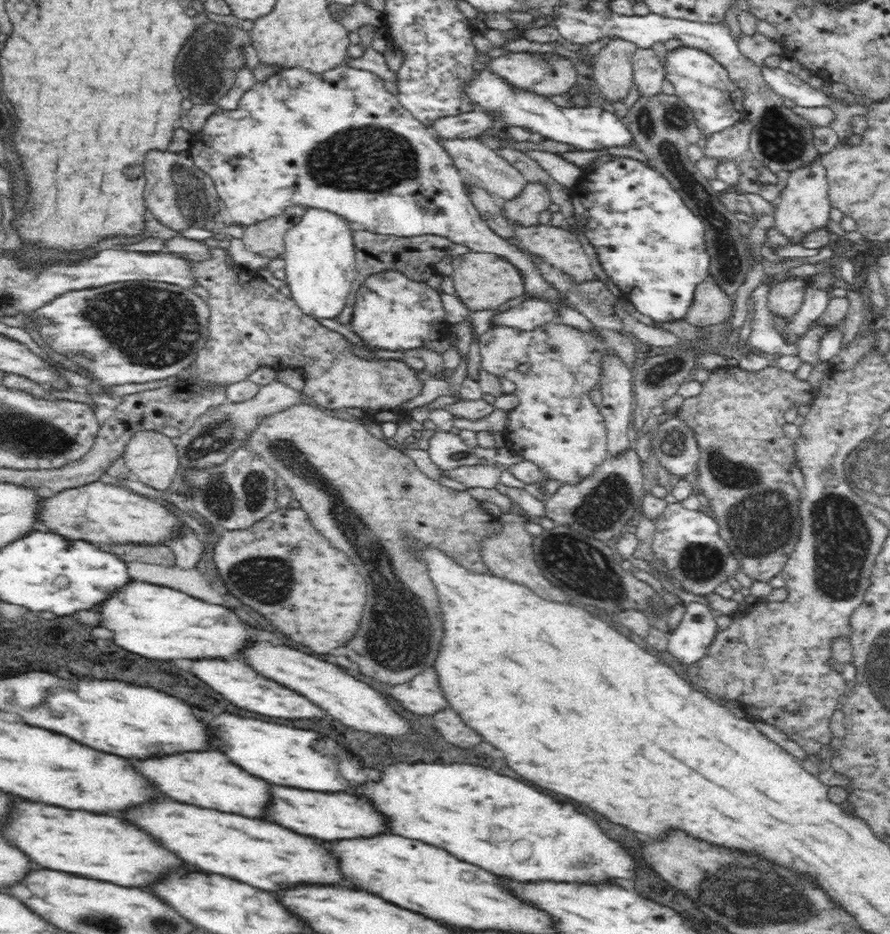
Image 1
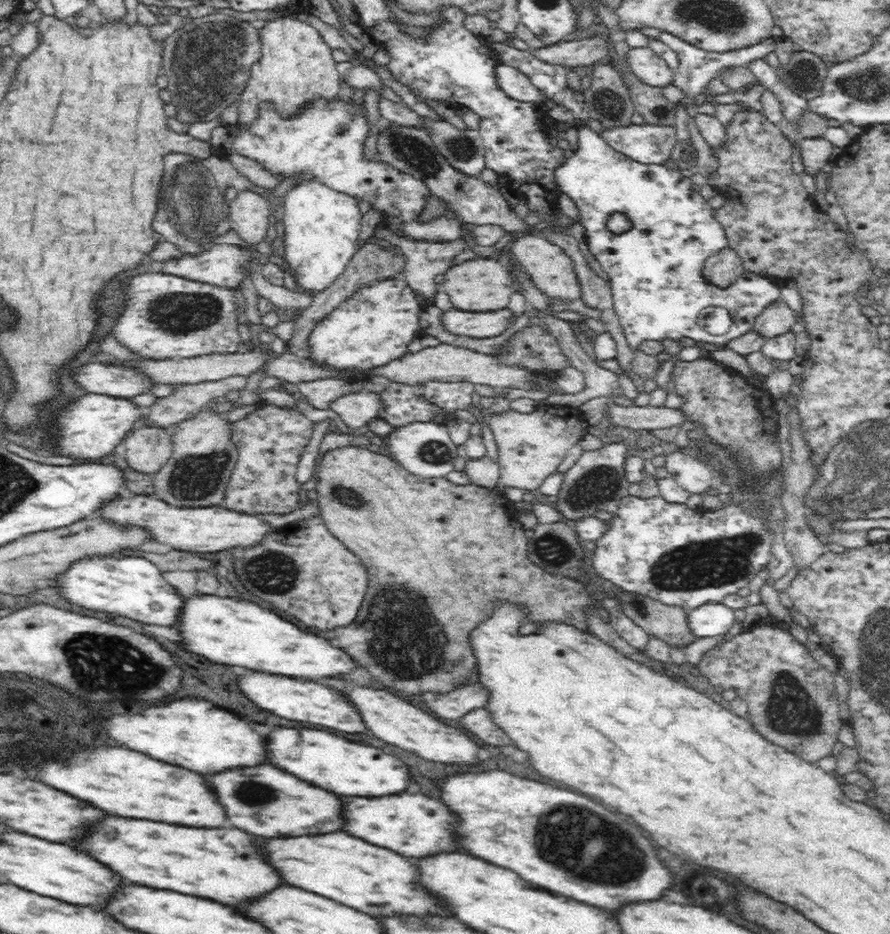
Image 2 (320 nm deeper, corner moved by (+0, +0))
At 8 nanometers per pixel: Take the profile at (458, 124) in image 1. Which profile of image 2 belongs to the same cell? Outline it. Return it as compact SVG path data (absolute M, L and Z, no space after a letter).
M498 64L495 68L496 86L506 94L508 98L518 102L540 103L545 96L522 72L511 66Z

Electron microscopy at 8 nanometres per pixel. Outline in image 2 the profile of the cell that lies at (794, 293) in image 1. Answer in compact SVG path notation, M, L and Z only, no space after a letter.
M784 300L774 301L755 318L753 329L766 338L790 331L796 323L794 310Z

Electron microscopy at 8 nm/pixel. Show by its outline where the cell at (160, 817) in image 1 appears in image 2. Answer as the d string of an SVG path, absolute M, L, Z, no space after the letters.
M328 832L328 834L318 834L318 836L288 836L288 838L252 838L252 844L254 844L254 850L260 854L260 856L264 856L264 862L272 868L272 870L276 870L278 872L278 876L282 878L282 882L284 884L290 884L290 886L296 886L296 888L302 888L302 890L306 890L306 892L314 892L314 894L318 894L318 896L324 896L324 898L330 898L330 900L336 900L336 902L340 902L340 904L344 904L344 906L350 906L350 908L354 908L354 910L360 910L360 912L366 912L366 914L370 914L370 906L384 906L384 904L388 904L388 914L384 914L384 916L392 916L390 912L396 912L396 910L400 910L402 908L402 912L406 912L406 914L420 914L420 916L424 916L424 914L444 914L444 916L448 916L436 902L434 902L434 898L430 898L430 896L426 896L424 892L422 892L422 888L418 888L418 884L414 884L414 866L410 866L400 854L396 854L396 852L390 852L390 850L386 850L386 848L374 848L372 844L366 844L366 842L362 842L362 840L358 840L358 838L352 838L350 834L344 834L344 832Z

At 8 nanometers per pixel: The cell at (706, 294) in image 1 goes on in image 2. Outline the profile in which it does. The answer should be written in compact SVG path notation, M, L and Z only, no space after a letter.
M724 247L720 252L705 259L702 275L705 282L716 288L730 288L738 278L746 274L740 255L733 249Z

